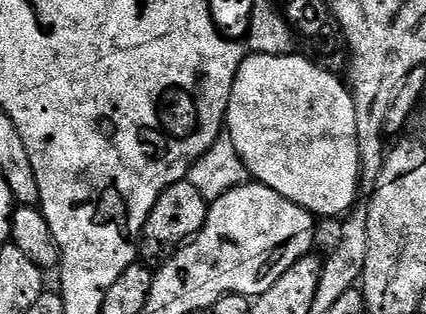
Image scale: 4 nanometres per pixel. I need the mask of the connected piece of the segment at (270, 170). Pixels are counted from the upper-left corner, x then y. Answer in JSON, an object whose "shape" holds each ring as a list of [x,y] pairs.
{"shape":[[[301,53],[246,54],[234,80],[225,129],[247,168],[258,183],[297,203],[314,216],[346,216],[361,193],[362,165],[357,137],[355,96],[340,76],[325,71]]]}

